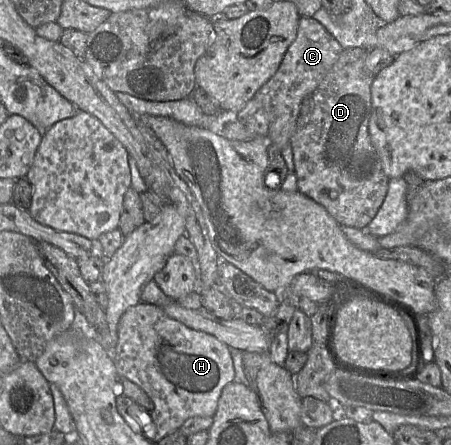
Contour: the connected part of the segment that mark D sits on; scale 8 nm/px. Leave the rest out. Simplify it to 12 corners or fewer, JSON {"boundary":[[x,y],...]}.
{"boundary":[[369,50],[341,52],[290,140],[298,191],[366,230],[389,185]]}

